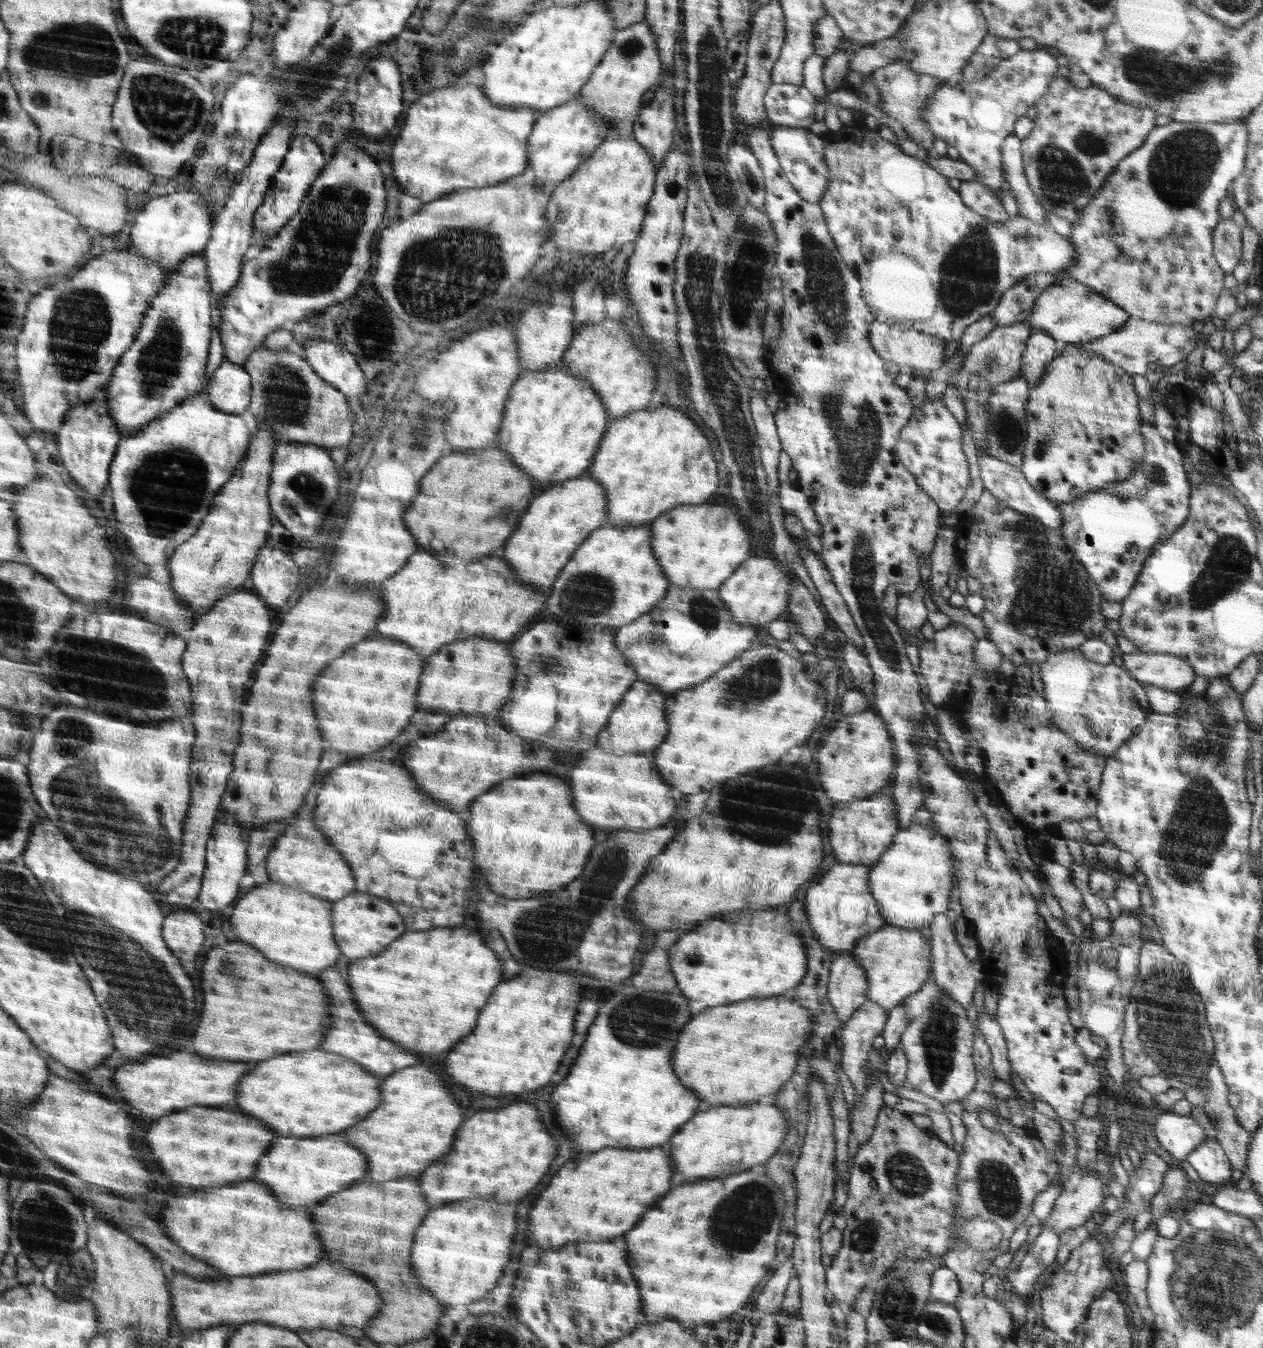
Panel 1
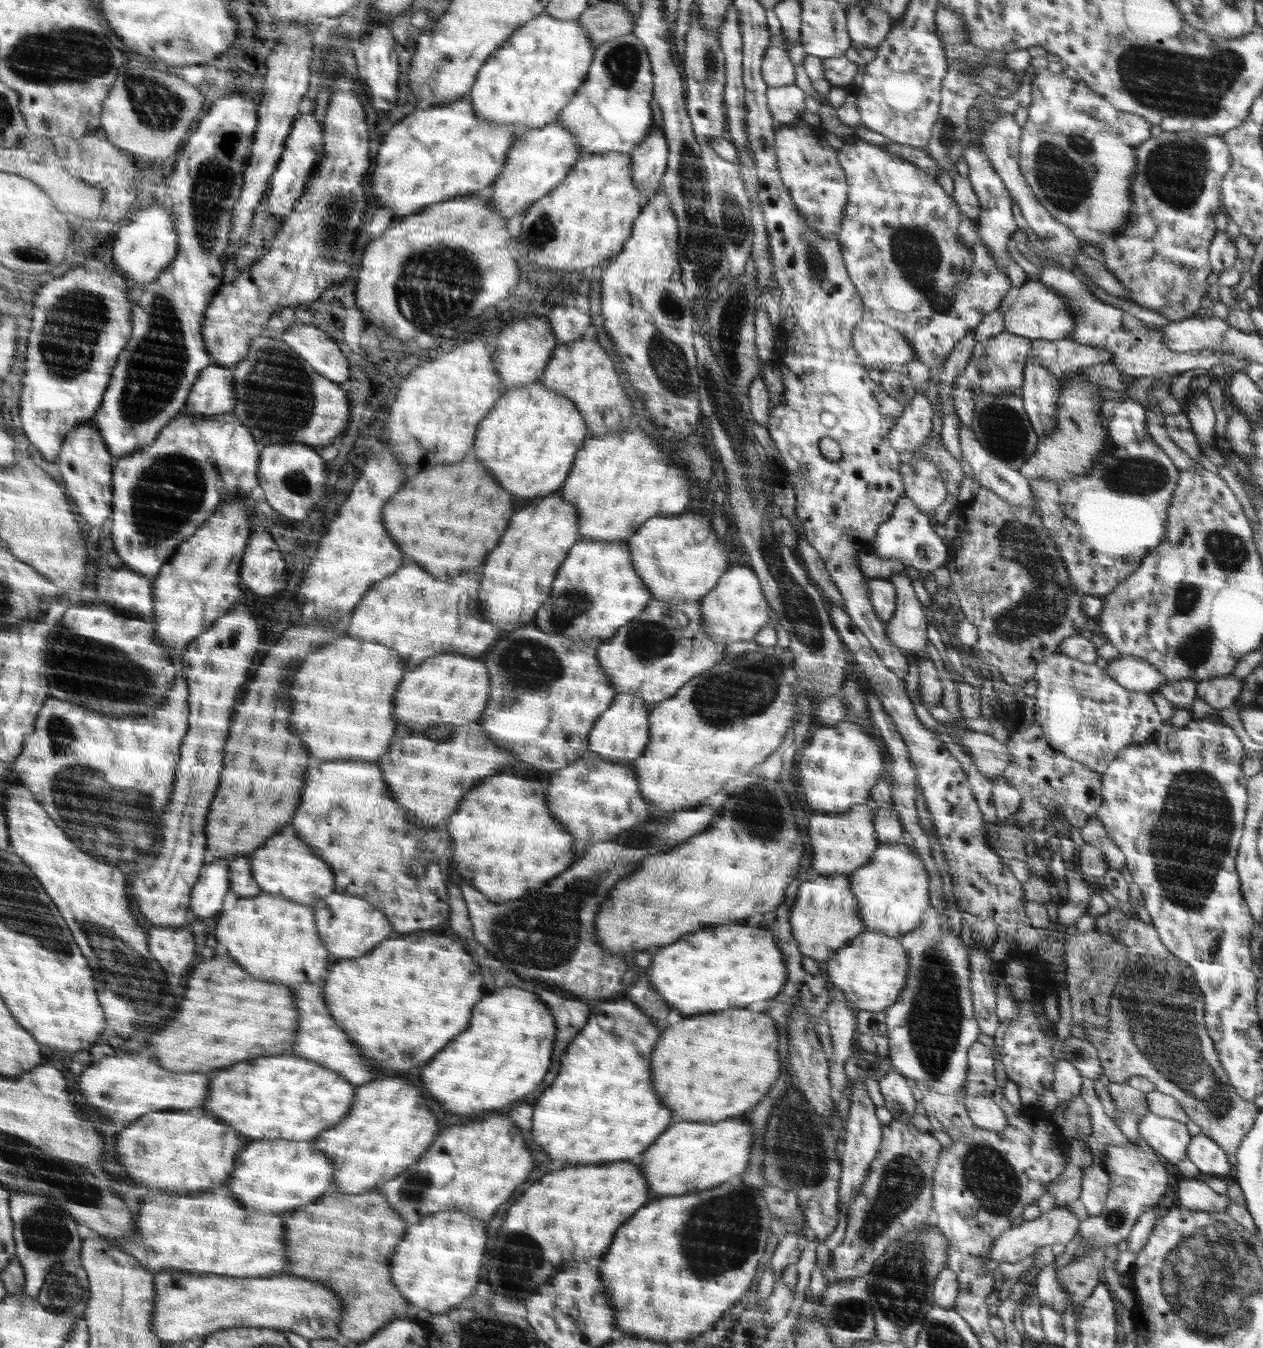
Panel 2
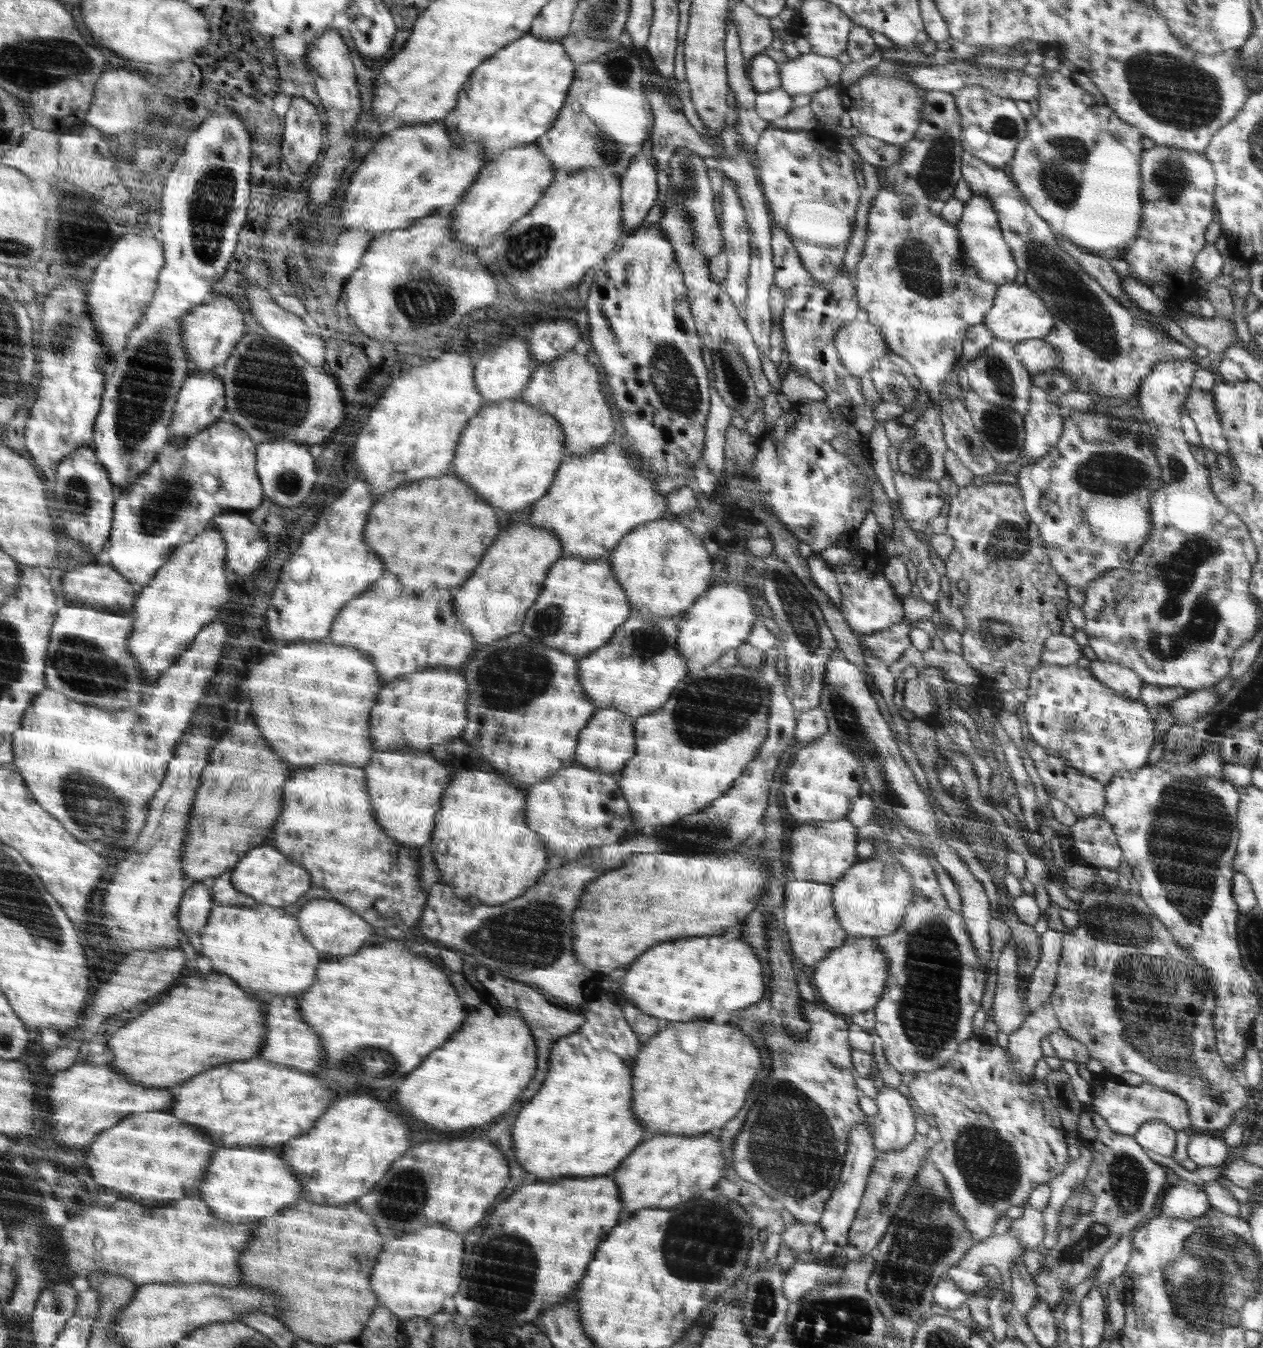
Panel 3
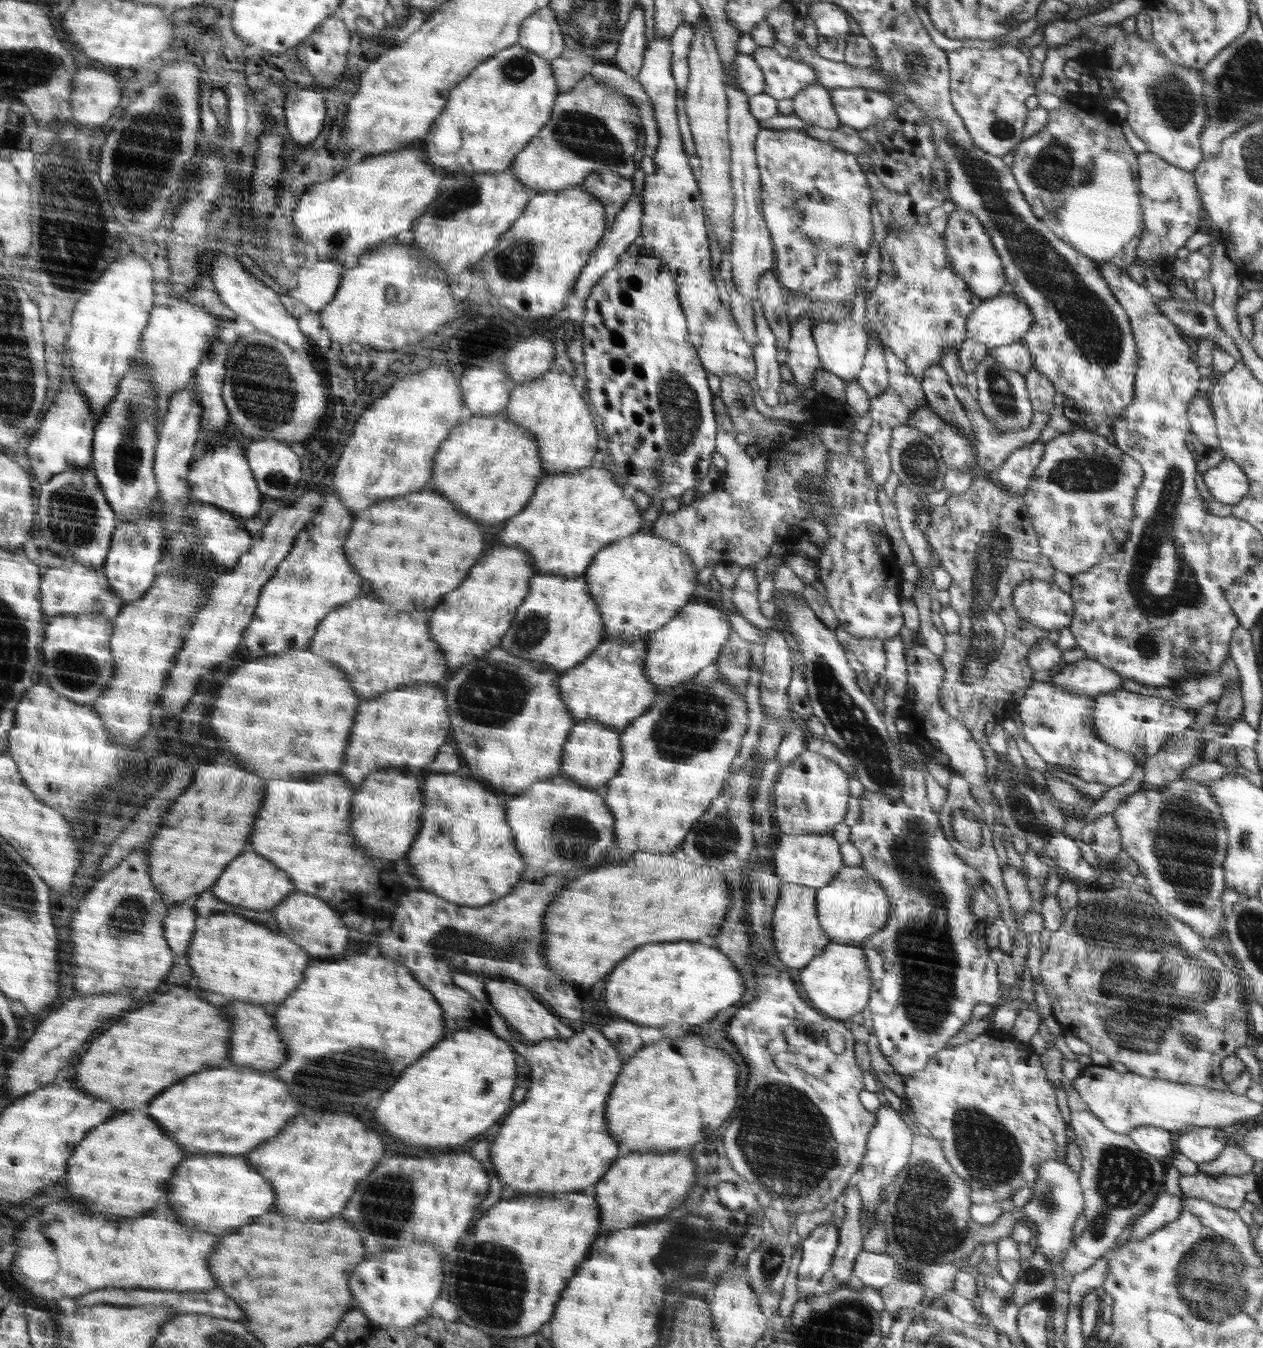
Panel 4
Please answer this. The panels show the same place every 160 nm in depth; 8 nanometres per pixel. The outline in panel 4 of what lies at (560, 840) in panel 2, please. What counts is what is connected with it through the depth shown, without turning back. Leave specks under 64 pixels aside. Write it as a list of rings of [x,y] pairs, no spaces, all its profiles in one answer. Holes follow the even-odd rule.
[[[426,773],[419,786],[422,786],[423,791],[423,828],[406,854],[406,860],[411,868],[410,874],[420,884],[420,890],[432,892],[460,906],[472,907],[486,906],[512,892],[512,886],[520,880],[524,861],[515,846],[510,824],[504,822],[507,820],[504,798],[488,792],[478,781],[464,782],[454,773]]]

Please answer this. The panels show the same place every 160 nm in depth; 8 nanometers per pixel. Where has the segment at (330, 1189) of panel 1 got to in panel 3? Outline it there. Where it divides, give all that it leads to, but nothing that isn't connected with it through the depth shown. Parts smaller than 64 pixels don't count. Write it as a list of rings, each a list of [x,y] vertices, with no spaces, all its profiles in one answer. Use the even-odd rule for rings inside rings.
[[[279,1147],[216,1148],[207,1166],[207,1176],[198,1186],[198,1196],[208,1204],[212,1214],[224,1222],[244,1224],[274,1216],[302,1197],[300,1179],[283,1161]]]

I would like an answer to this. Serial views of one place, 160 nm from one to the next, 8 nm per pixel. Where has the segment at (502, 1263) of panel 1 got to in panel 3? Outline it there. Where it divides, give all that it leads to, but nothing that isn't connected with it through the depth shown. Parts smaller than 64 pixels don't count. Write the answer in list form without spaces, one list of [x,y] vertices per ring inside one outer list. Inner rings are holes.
[[[433,1224],[424,1230],[414,1230],[383,1246],[371,1272],[372,1292],[379,1299],[380,1307],[402,1321],[440,1313],[444,1298],[458,1292],[462,1280],[462,1254],[464,1236],[452,1232],[447,1226]]]

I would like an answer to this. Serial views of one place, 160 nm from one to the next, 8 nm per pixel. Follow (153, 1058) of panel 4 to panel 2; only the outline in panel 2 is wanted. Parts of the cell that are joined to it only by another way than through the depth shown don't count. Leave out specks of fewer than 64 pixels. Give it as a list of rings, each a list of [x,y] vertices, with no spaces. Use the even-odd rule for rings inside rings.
[[[220,950],[210,961],[201,961],[191,972],[188,978],[188,992],[180,1002],[178,1016],[168,1020],[162,1032],[156,1030],[148,1036],[150,1040],[148,1048],[152,1048],[160,1066],[164,1066],[168,1072],[212,1072],[230,1064],[235,1065],[236,1062],[250,1061],[250,1058],[274,1056],[290,1050],[292,1042],[295,1041],[298,1012],[292,1000],[292,990],[288,992],[288,986],[280,982],[272,984],[252,978],[246,970],[242,970],[232,960],[229,954]]]

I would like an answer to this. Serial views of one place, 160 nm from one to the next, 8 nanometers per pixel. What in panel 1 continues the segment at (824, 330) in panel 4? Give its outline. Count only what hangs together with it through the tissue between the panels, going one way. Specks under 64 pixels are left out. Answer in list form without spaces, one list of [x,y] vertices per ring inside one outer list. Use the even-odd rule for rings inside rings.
[[[874,321],[869,324],[868,340],[872,349],[884,359],[884,363],[894,362],[900,367],[910,367],[914,371],[926,370],[927,372],[940,368],[948,360],[945,355],[948,342],[935,334],[926,334],[887,321]]]

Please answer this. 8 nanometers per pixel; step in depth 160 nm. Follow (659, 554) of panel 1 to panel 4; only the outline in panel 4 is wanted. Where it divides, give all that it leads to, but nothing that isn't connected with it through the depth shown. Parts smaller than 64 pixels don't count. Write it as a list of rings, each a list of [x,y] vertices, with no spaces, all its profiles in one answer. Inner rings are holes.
[[[650,530],[631,534],[615,545],[600,550],[593,564],[582,575],[587,579],[592,598],[595,598],[603,617],[603,640],[621,638],[634,642],[640,640],[646,632],[660,630],[674,616],[678,616],[678,610],[690,600],[692,592],[696,590],[696,573],[699,571],[695,570],[694,562],[681,546],[673,544],[667,538],[660,538]]]

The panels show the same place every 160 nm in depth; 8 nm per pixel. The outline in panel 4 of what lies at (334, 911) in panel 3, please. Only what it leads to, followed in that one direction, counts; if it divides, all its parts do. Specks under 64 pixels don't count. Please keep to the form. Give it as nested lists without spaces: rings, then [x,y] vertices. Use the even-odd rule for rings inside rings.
[[[302,891],[291,892],[284,902],[276,905],[271,911],[276,918],[277,929],[286,934],[292,942],[299,943],[313,957],[322,958],[334,954],[340,956],[340,952],[346,951],[348,928],[342,924],[340,916],[328,906],[328,903],[316,895]]]

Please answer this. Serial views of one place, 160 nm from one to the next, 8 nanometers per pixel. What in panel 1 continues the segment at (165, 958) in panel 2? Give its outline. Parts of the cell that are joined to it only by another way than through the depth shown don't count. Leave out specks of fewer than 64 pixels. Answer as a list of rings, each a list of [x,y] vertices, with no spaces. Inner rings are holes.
[[[187,910],[170,911],[163,922],[163,939],[180,962],[198,962],[200,948],[204,944],[204,924]]]

